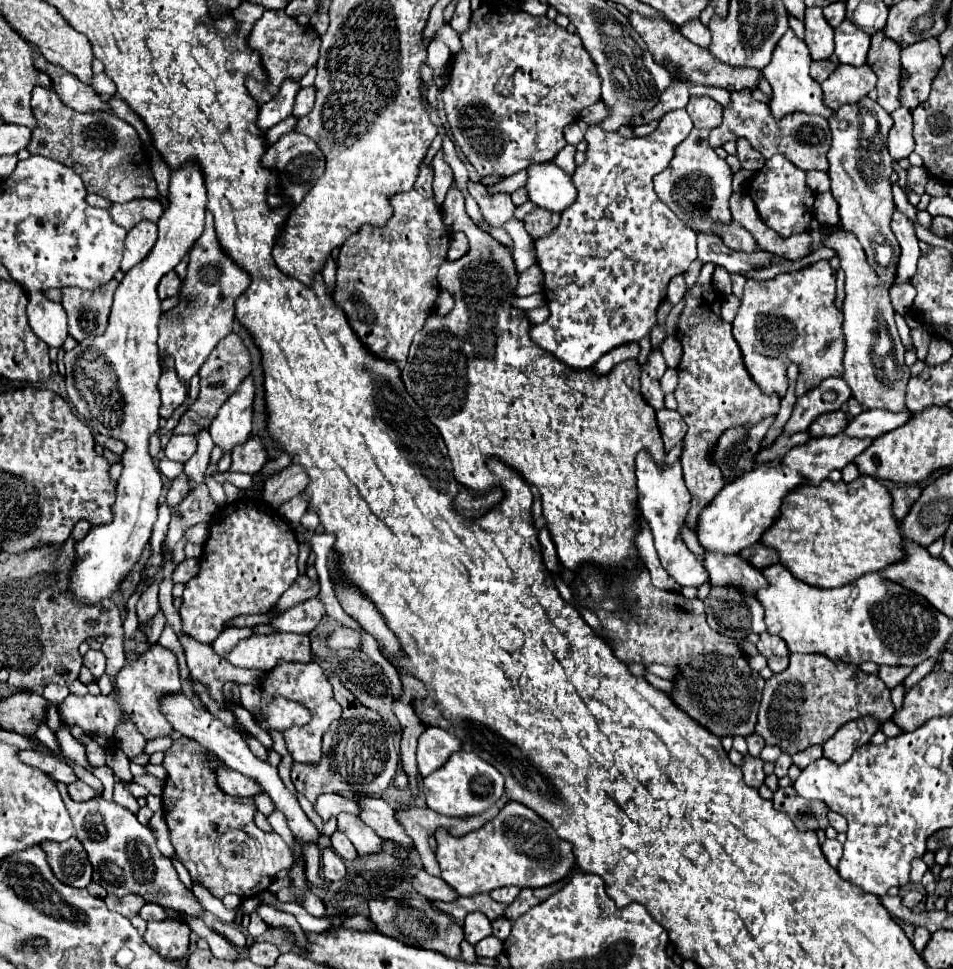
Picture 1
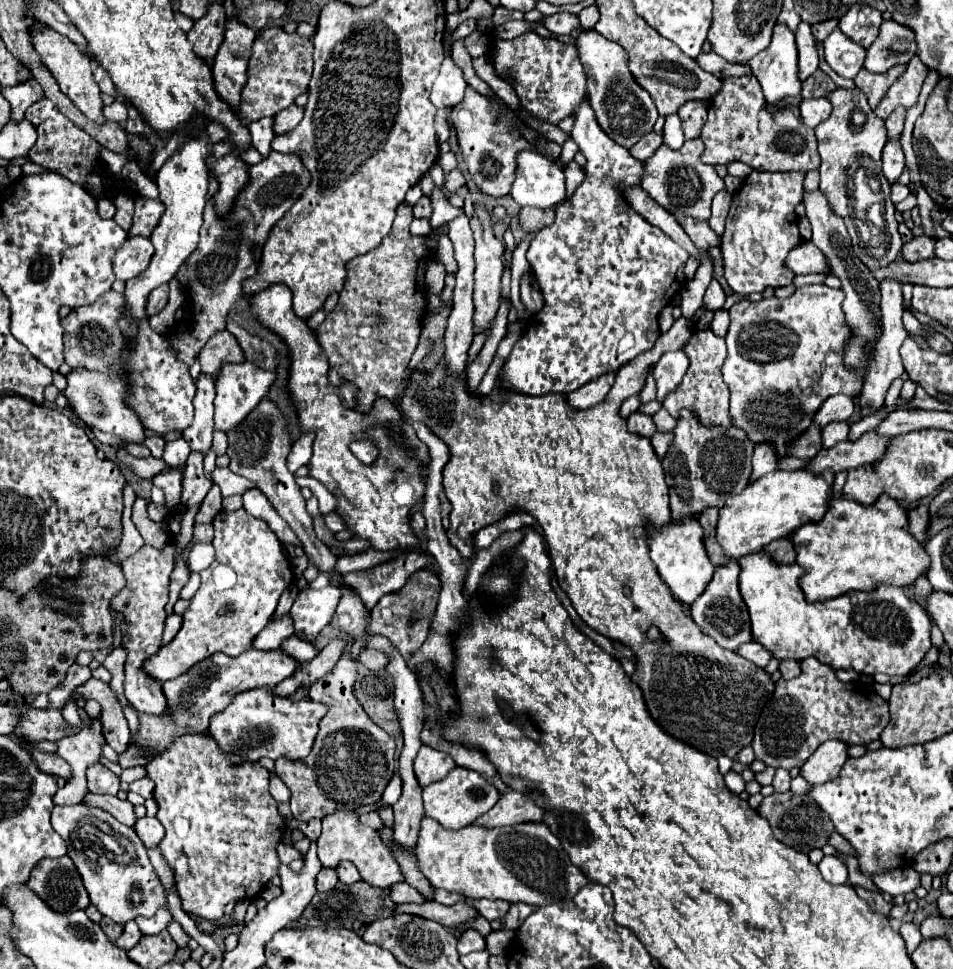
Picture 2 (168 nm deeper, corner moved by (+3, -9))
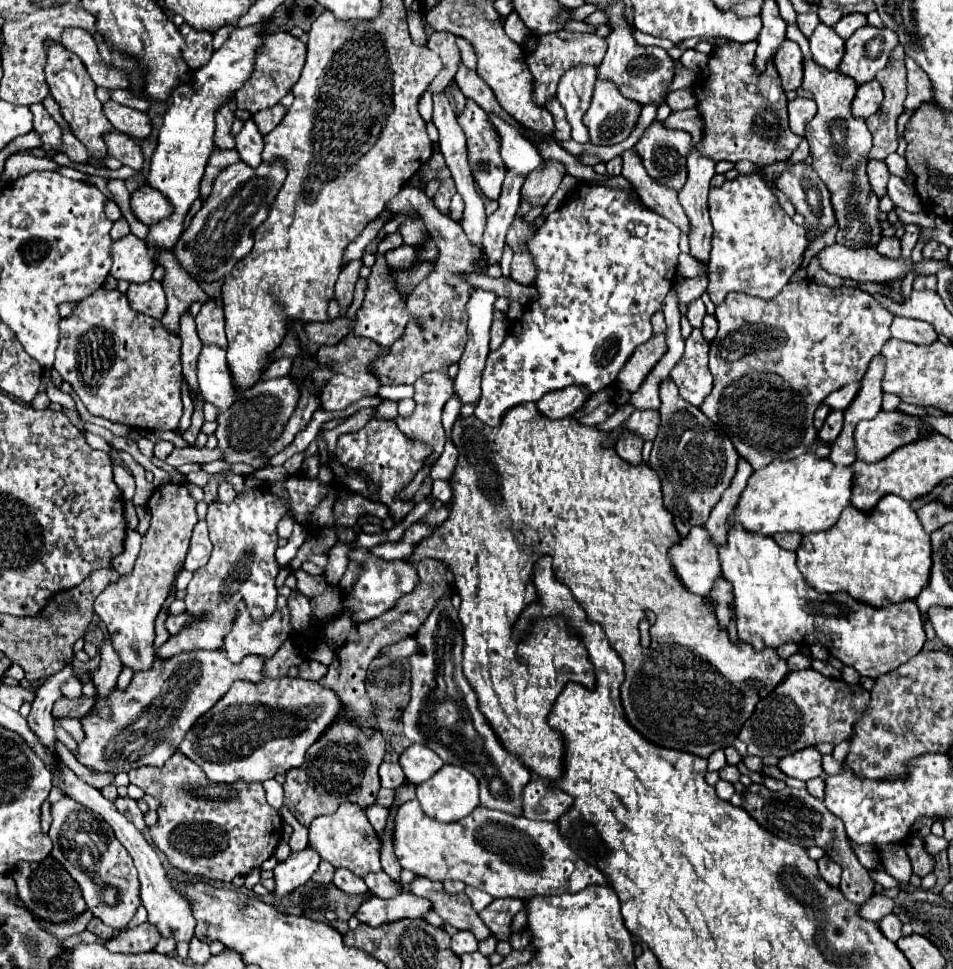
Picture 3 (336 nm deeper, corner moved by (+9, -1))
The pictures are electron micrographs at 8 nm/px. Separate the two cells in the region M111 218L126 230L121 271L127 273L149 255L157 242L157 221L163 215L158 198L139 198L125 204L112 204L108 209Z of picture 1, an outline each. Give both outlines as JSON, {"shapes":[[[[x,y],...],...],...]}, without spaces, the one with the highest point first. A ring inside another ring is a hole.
{"shapes":[[[[139,198],[125,204],[112,204],[108,211],[114,222],[126,231],[134,228],[142,220],[157,223],[164,212],[158,198]]],[[[142,220],[134,228],[126,231],[124,249],[120,263],[121,271],[127,273],[130,268],[139,264],[149,255],[157,242],[156,223]]]]}

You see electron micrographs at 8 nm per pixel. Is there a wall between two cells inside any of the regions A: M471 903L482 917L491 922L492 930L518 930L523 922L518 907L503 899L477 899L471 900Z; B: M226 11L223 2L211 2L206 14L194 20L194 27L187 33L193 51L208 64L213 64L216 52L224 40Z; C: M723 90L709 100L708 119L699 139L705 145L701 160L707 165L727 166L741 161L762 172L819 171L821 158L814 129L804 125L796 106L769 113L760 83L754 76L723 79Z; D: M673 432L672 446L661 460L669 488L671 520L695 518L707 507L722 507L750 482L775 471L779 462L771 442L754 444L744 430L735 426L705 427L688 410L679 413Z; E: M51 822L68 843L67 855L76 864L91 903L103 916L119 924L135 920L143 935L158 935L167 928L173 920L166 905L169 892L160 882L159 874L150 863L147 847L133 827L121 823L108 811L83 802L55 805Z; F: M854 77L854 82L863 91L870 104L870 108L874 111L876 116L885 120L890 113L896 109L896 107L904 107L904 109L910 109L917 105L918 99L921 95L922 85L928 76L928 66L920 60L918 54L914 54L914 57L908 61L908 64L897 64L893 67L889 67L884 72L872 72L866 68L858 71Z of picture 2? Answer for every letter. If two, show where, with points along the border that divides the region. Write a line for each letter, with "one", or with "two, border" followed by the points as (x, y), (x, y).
A: two, border (511, 905), (503, 917), (490, 921)
B: one
C: one
D: two, border (756, 444), (751, 459), (751, 481)
E: two, border (165, 905), (149, 917), (138, 915), (134, 919)
F: two, border (905, 66), (878, 104), (872, 109)

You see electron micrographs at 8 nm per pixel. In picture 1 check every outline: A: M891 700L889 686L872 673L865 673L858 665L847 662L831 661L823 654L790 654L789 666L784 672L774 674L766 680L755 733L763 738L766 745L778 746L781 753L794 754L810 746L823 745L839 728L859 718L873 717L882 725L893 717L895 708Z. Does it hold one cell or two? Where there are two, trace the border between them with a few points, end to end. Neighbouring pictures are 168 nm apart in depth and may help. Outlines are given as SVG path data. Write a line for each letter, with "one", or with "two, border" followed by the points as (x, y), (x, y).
A: one

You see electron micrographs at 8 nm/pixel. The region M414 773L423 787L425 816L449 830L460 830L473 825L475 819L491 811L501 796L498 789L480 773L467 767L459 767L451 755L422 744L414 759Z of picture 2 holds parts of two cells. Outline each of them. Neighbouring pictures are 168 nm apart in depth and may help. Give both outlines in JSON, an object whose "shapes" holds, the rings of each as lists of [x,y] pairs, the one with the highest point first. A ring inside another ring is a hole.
{"shapes":[[[[422,744],[414,759],[414,773],[420,787],[426,787],[440,781],[456,768],[457,763],[451,755]]],[[[467,767],[452,769],[447,777],[423,787],[423,808],[425,816],[449,830],[460,830],[473,825],[475,819],[491,811],[501,796],[498,789],[480,773]]]]}

